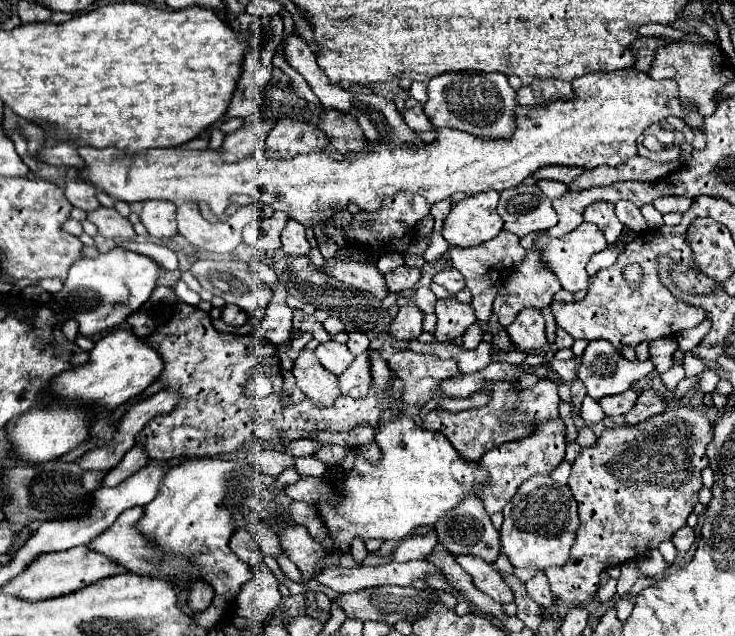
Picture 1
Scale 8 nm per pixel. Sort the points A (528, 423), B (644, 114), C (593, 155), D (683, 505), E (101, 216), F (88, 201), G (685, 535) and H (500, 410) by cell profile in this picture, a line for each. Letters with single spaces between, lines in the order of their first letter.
A H
B C
D
E
F
G

